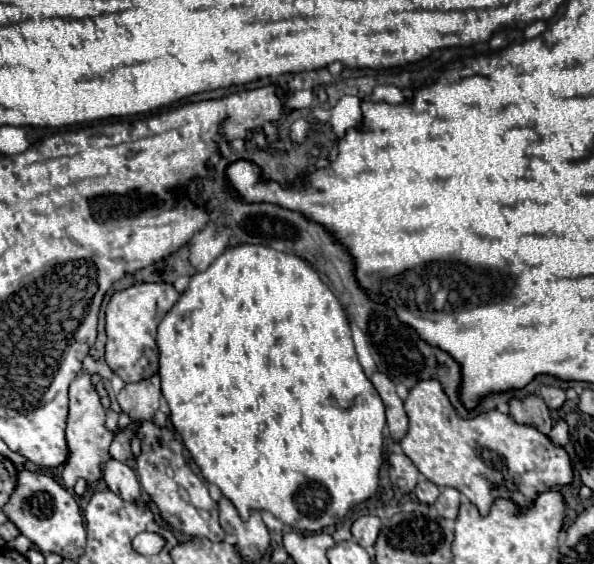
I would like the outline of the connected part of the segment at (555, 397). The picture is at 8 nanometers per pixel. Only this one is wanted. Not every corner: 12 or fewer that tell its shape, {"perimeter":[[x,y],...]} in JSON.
{"perimeter":[[542,384],[540,394],[548,408],[558,410],[566,400],[564,390]]}

